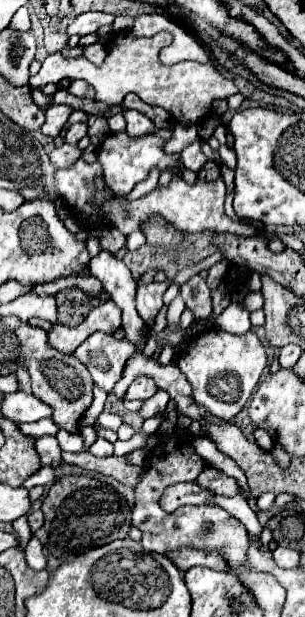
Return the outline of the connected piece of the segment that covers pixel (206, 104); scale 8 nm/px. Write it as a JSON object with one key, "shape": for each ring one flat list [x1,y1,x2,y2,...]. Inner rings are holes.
{"shape":[[158,32,152,38,132,38,132,34,116,34,102,66,94,66,84,56,64,58,62,52,54,52,42,62,40,72,30,78,30,86,40,90,42,86,46,86,50,82,58,84,64,78,70,78,70,80,82,78,94,86,96,100,102,100,106,104,122,104,124,96,128,92,134,92,146,104,162,106,164,110,168,110,172,116,176,116,176,122,194,124,210,112,212,100,228,98,228,96,236,94,238,86,234,80,228,80,226,76,222,76,210,60,204,64,186,60,186,62,178,62,174,66,164,66,158,60,158,52,164,46,168,46,170,42,172,42,170,32]]}

